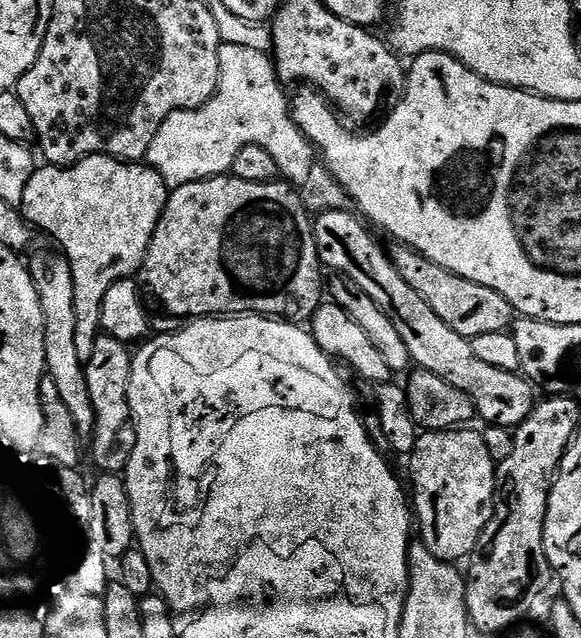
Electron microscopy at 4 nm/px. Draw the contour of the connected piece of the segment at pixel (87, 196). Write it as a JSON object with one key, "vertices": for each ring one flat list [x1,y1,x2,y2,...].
{"vertices":[[88,156,69,168,41,166,34,171,31,182,27,182,23,202,19,205,21,215,34,229,42,228,58,244,56,247,68,258,71,266,71,278,75,282,75,350,82,362,89,360,91,350,95,350,103,297,115,282,136,277,140,272,170,191,164,178,148,163,116,160,114,156]]}

